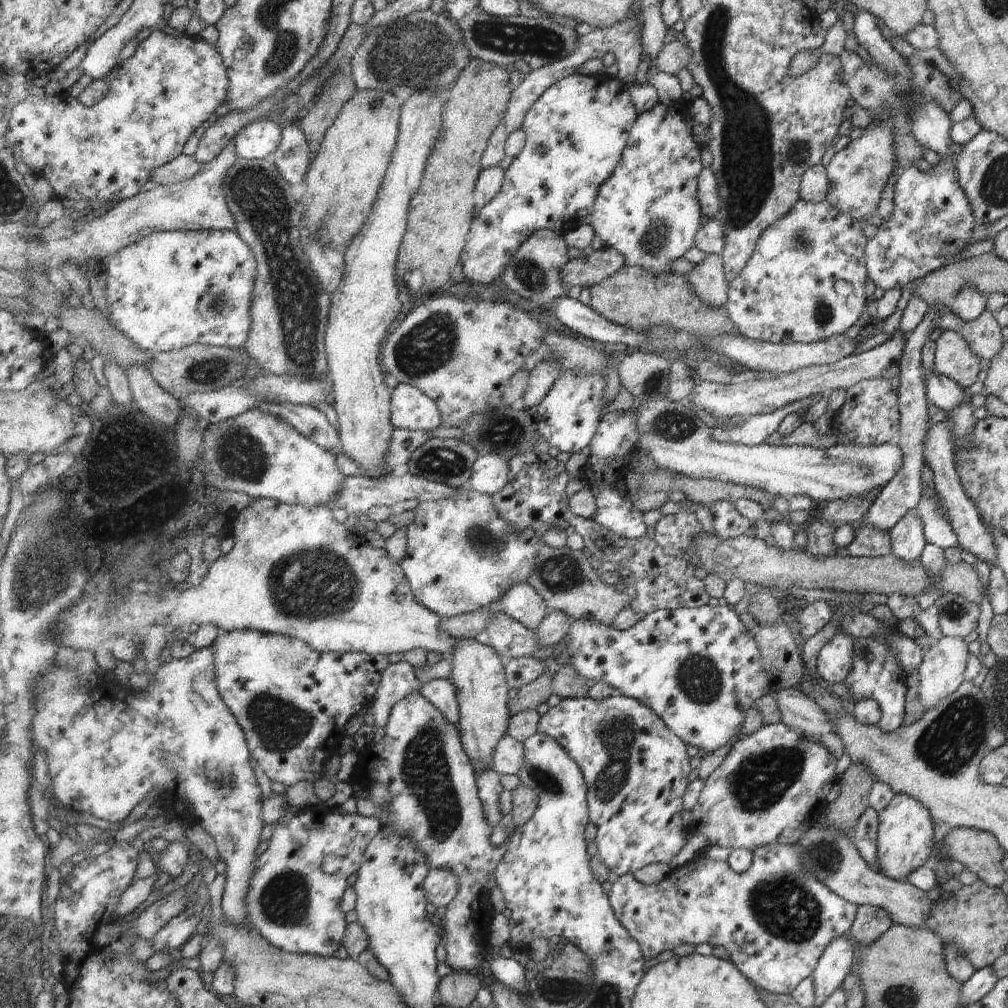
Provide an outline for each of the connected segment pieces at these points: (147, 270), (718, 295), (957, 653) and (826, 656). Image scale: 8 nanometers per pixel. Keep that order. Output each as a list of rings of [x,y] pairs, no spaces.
[[[177,230],[177,231],[159,231],[151,236],[146,236],[127,246],[125,250],[105,258],[101,261],[103,271],[106,271],[106,299],[110,303],[110,320],[114,325],[123,331],[130,340],[139,345],[143,350],[154,352],[171,352],[180,350],[192,344],[204,344],[216,347],[230,347],[232,349],[244,349],[249,332],[253,324],[251,306],[253,306],[253,290],[255,290],[255,280],[259,276],[255,256],[248,243],[241,238],[241,235],[233,230]]]
[[[716,254],[705,255],[703,262],[695,265],[691,276],[689,277],[689,284],[693,288],[693,294],[707,306],[713,308],[724,308],[725,290],[727,284],[723,280],[723,273],[721,272],[721,261],[723,259]]]
[[[941,636],[939,640],[932,642],[929,648],[920,650],[921,661],[917,669],[917,676],[919,676],[917,698],[925,711],[935,708],[941,700],[945,700],[949,694],[957,690],[957,687],[963,682],[967,655],[965,642],[955,636]]]
[[[837,630],[817,652],[816,670],[819,685],[827,688],[837,682],[842,683],[851,670],[853,637],[843,630]]]

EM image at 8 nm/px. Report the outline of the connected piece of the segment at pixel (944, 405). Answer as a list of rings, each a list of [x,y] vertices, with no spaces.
[[[932,370],[923,371],[923,382],[925,382],[925,396],[929,404],[943,412],[951,412],[955,406],[959,406],[965,398],[965,391],[957,386],[956,382],[933,374]]]

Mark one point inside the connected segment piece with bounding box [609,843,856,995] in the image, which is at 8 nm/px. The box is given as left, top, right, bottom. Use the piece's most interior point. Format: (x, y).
(774, 920)

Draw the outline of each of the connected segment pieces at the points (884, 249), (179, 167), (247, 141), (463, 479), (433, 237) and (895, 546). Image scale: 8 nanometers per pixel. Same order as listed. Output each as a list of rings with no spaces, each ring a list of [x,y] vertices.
[[[945,158],[945,160],[941,160],[941,162],[938,162],[932,167],[933,168],[931,168],[929,172],[921,172],[916,169],[916,167],[904,168],[903,172],[897,176],[897,180],[895,184],[893,184],[893,210],[891,210],[891,214],[889,214],[887,220],[876,221],[877,230],[875,230],[875,234],[873,234],[872,238],[867,239],[865,246],[863,246],[867,278],[869,278],[877,288],[881,288],[881,290],[886,291],[895,287],[903,288],[908,282],[916,281],[917,279],[923,278],[925,275],[936,271],[938,268],[958,261],[959,258],[961,258],[961,250],[971,242],[971,230],[976,226],[976,222],[974,221],[965,195],[963,194],[963,191],[960,190],[955,179],[954,159]]]
[[[181,155],[169,164],[156,168],[151,174],[151,180],[157,185],[171,185],[193,178],[201,172],[203,164],[194,155]]]
[[[260,120],[247,125],[234,138],[237,156],[247,160],[266,159],[282,141],[282,126],[272,120]]]
[[[431,438],[421,448],[415,450],[408,464],[408,472],[433,482],[448,484],[451,488],[464,488],[469,485],[477,458],[479,458],[479,453],[469,442]]]
[[[473,58],[450,89],[443,108],[443,130],[429,166],[425,182],[415,194],[409,210],[408,232],[397,260],[397,284],[402,297],[411,299],[417,290],[435,290],[449,284],[451,272],[461,261],[467,234],[476,214],[476,184],[480,178],[481,158],[493,132],[507,114],[514,87],[505,67]]]
[[[911,510],[903,514],[888,530],[891,555],[903,562],[917,562],[926,543],[921,528],[921,520]]]

